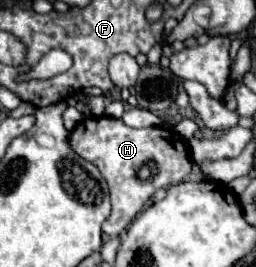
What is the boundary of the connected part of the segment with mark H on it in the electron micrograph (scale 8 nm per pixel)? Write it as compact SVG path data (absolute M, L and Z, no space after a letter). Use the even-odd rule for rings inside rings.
M106 115L88 117L74 127L74 131L70 133L70 143L80 157L92 161L100 169L102 177L110 187L112 213L102 225L102 231L110 237L120 235L130 225L130 221L136 217L136 213L142 211L144 203L152 197L156 189L176 185L184 181L192 171L192 159L186 141L166 127L134 129L128 127L122 119ZM142 167L150 169L148 179L138 177L138 171Z

